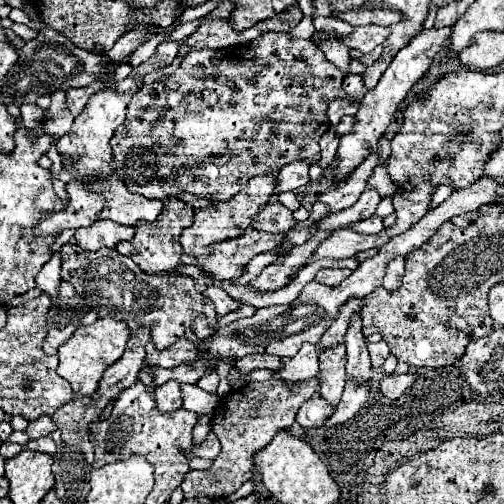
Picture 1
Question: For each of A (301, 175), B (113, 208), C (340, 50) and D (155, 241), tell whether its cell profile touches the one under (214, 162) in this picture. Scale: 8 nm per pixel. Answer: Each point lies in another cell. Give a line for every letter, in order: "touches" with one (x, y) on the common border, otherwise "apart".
A: touches (294, 161)
B: touches (152, 198)
C: touches (330, 61)
D: touches (181, 201)

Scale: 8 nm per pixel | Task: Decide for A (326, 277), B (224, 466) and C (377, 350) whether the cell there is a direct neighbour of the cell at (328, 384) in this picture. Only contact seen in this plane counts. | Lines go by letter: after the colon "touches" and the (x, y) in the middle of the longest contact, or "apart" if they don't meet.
A: apart
B: touches (318, 384)
C: apart

